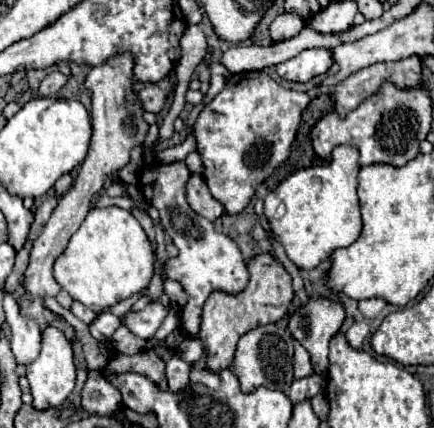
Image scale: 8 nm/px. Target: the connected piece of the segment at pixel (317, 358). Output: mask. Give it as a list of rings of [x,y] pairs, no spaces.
[[[310,298],[310,302],[306,306],[298,308],[288,320],[288,332],[310,352],[314,372],[320,376],[326,376],[326,372],[328,372],[328,344],[330,344],[330,338],[340,330],[344,318],[346,318],[346,314],[340,304],[334,304],[330,300]]]

